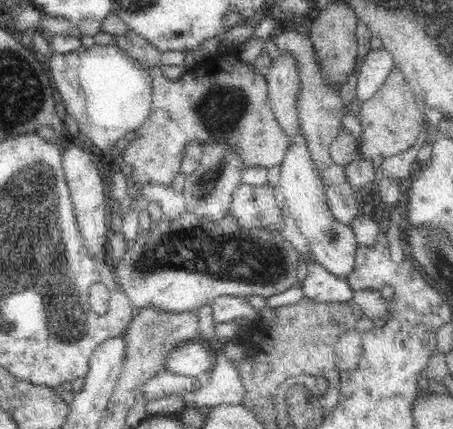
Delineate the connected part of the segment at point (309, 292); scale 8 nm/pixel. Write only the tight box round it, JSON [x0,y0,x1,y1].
[300,263,353,303]

